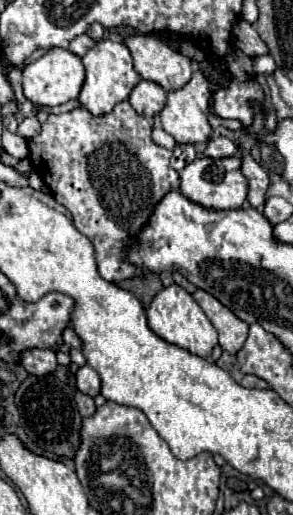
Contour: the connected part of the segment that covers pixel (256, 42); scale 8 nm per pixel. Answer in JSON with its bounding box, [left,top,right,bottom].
[232,20,268,56]

